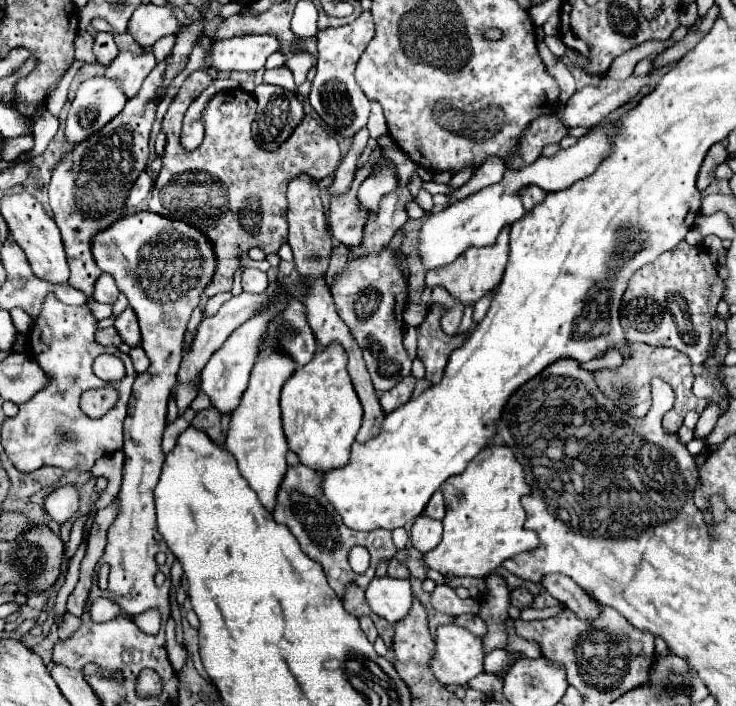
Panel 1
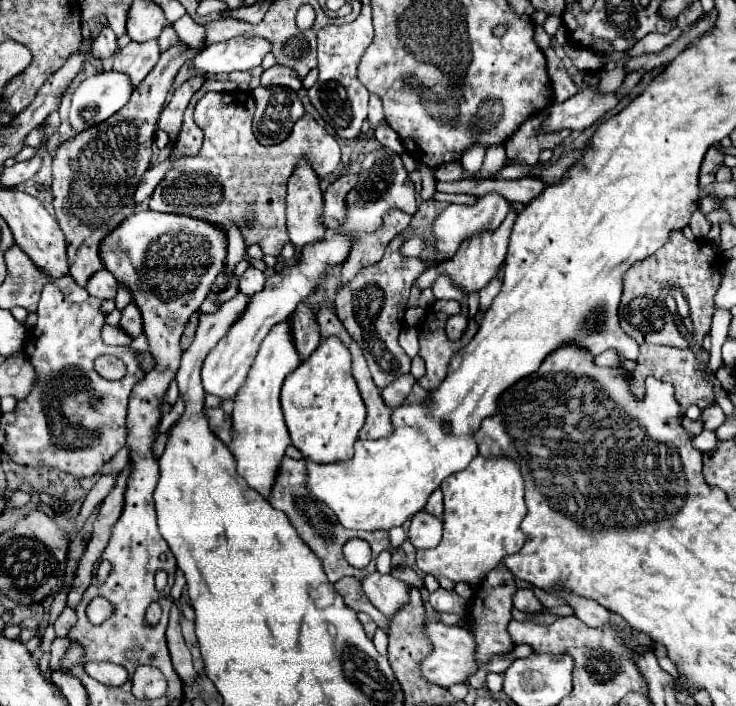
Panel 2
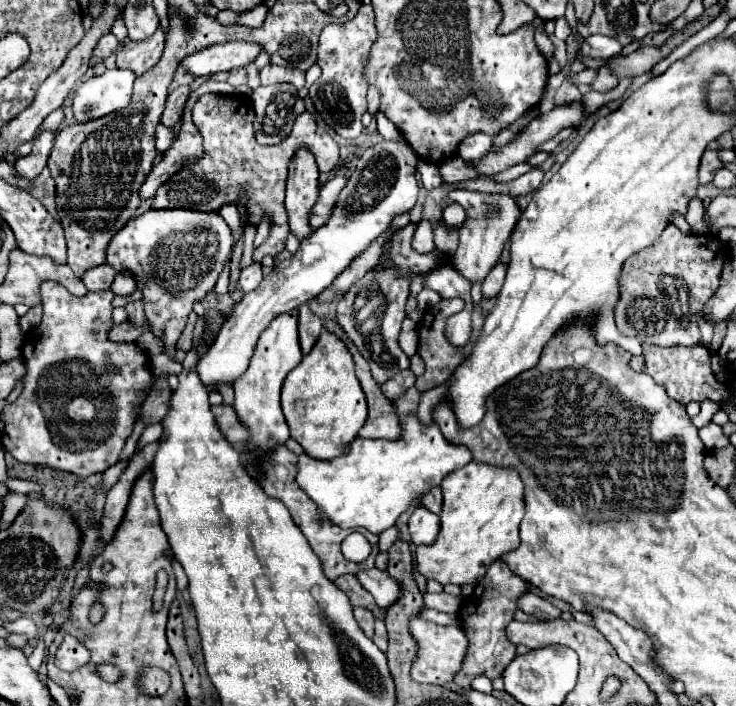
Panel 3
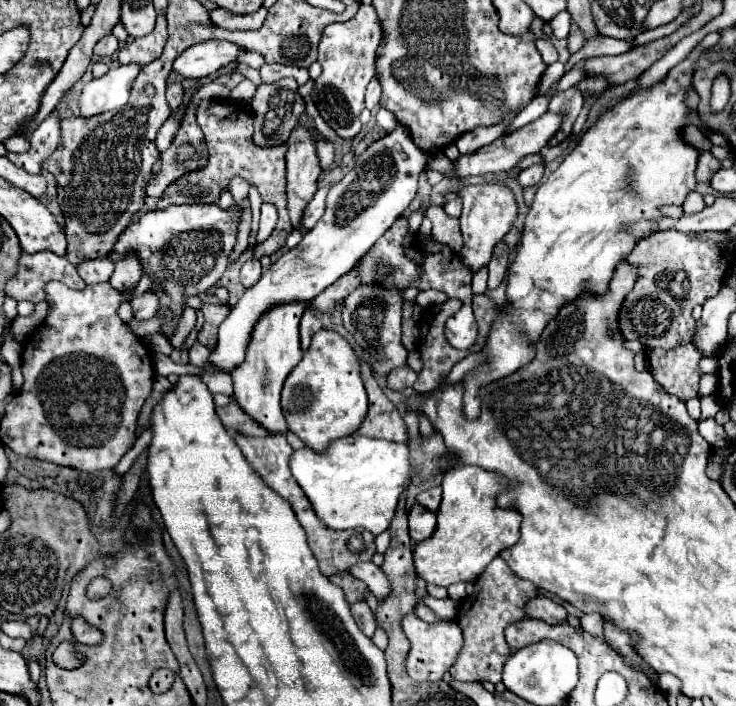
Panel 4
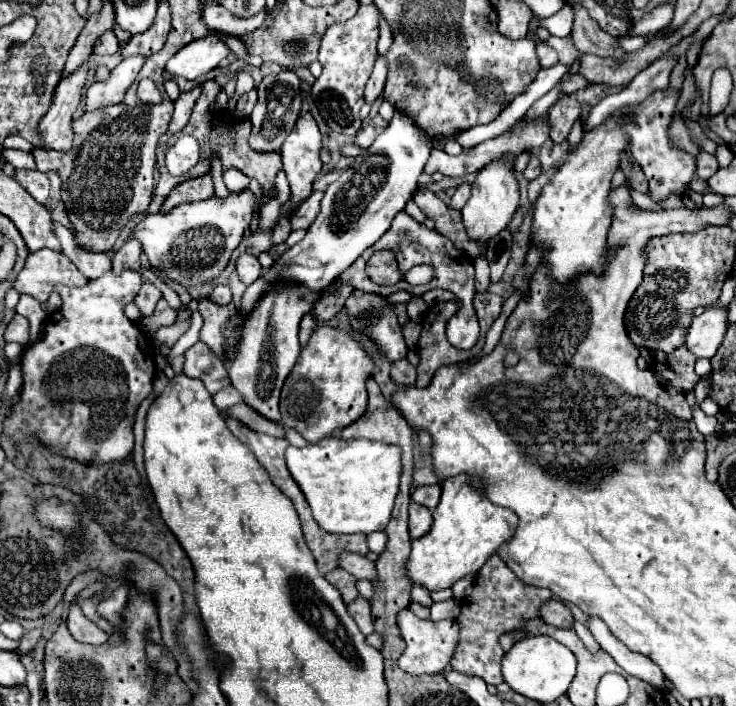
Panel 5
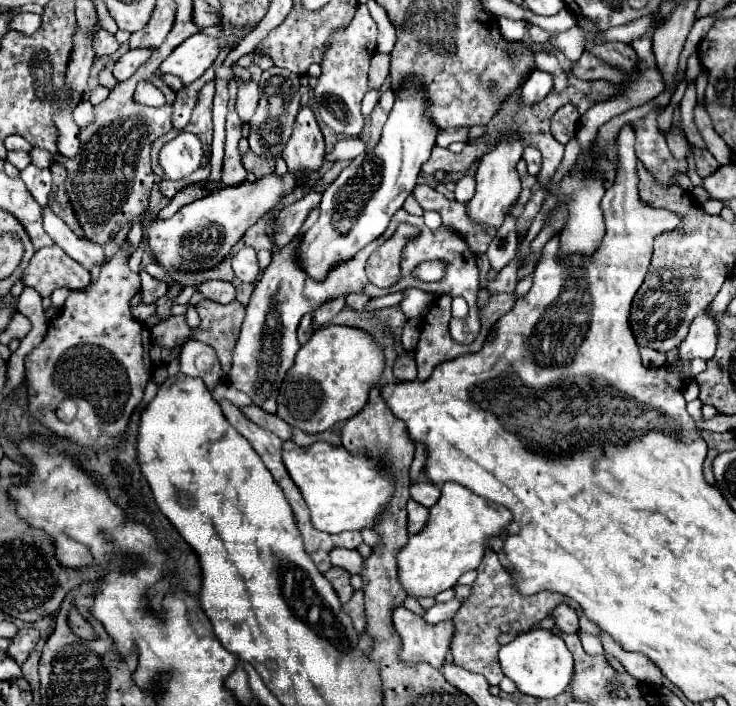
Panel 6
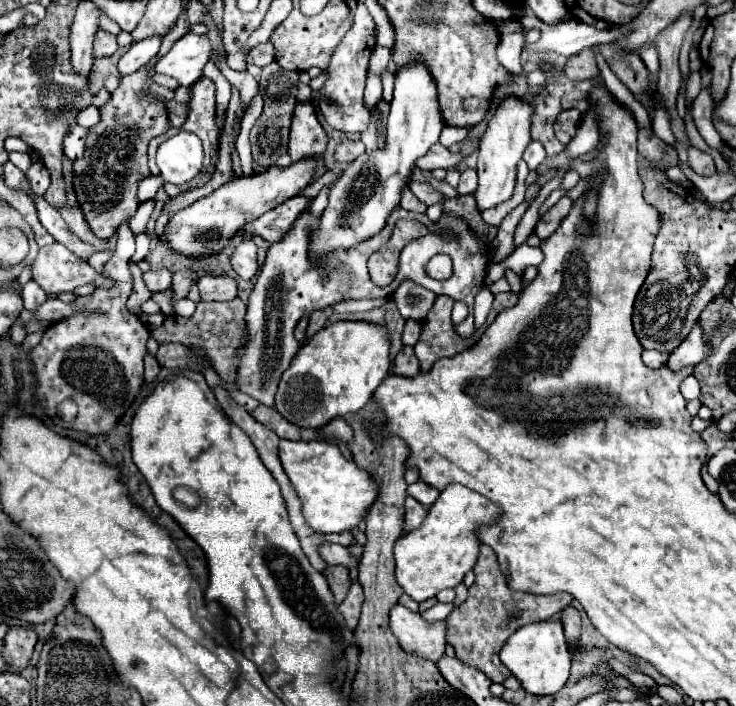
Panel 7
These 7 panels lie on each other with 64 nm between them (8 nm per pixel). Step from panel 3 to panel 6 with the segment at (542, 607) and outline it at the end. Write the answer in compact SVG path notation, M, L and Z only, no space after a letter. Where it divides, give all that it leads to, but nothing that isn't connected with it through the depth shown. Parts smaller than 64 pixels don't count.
M560 604L554 610L554 618L556 618L556 626L562 632L568 632L568 634L578 632L578 616L576 616L576 610L570 608L568 604Z

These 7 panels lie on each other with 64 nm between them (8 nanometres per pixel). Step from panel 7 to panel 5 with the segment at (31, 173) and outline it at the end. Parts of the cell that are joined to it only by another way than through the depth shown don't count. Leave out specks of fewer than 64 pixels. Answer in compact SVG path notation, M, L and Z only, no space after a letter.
M16 170L14 178L30 192L30 196L40 202L46 204L48 202L48 192L50 192L50 180L46 174L38 172L38 170Z

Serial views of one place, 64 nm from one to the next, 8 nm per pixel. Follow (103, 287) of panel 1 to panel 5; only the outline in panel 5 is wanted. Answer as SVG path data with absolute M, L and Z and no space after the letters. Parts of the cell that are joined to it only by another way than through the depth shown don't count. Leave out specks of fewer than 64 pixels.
M52 220L52 232L60 240L62 252L78 266L78 270L88 280L94 280L94 278L102 276L104 272L108 272L112 268L112 260L110 260L110 256L106 252L88 252L86 248L80 248L76 244L74 232L68 230L68 228L64 228L60 222Z

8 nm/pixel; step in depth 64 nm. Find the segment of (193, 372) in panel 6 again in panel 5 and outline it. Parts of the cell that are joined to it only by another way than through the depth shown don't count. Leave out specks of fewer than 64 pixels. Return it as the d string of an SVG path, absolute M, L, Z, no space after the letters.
M196 342L192 348L186 350L182 372L186 376L200 378L212 394L230 384L224 362L202 342Z

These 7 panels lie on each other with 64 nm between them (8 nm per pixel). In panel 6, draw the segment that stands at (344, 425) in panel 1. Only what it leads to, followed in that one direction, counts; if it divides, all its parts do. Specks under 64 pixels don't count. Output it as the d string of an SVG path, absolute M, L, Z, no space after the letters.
M322 326L298 350L294 366L286 372L276 414L292 428L310 434L330 430L364 408L368 392L380 382L384 368L384 350L372 334L352 326Z

